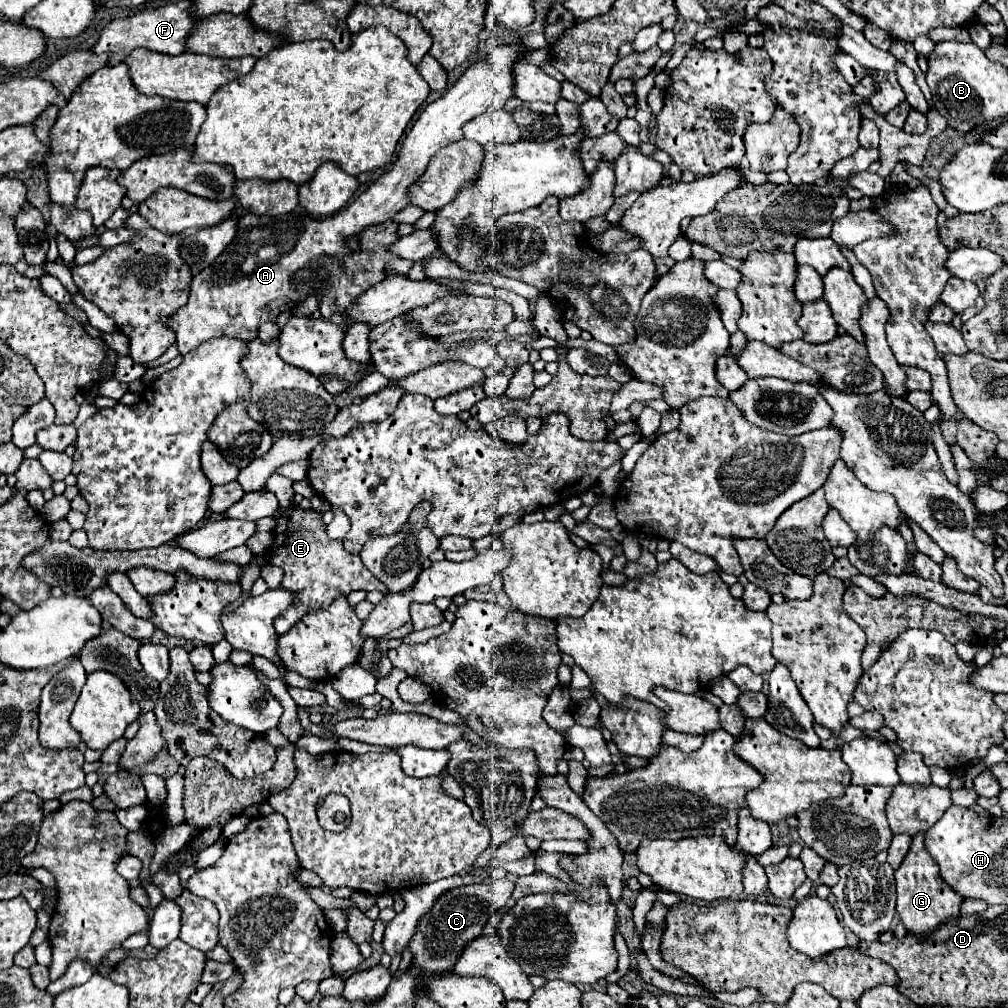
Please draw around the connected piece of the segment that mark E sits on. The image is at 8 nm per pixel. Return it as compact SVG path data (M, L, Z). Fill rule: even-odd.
M290 504L286 508L278 508L272 516L276 526L272 530L272 544L264 554L266 562L284 570L284 580L280 588L286 588L296 594L292 606L288 606L274 622L276 634L288 632L302 616L310 610L320 610L330 606L332 600L340 596L348 596L354 590L380 590L382 594L390 594L390 590L362 564L358 554L350 554L344 550L342 540L332 540L326 534L326 526L322 522L322 514L314 510L304 510L298 504Z

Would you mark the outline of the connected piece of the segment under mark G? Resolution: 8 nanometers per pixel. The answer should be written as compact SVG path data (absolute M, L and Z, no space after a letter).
M918 832L912 838L910 850L894 876L896 876L896 892L898 892L896 910L908 932L928 934L928 930L936 930L936 926L940 926L940 922L946 922L948 918L960 914L960 904L964 898L942 880L940 866L936 866L936 862L932 862L932 856L928 854L928 850L924 846L924 832Z

